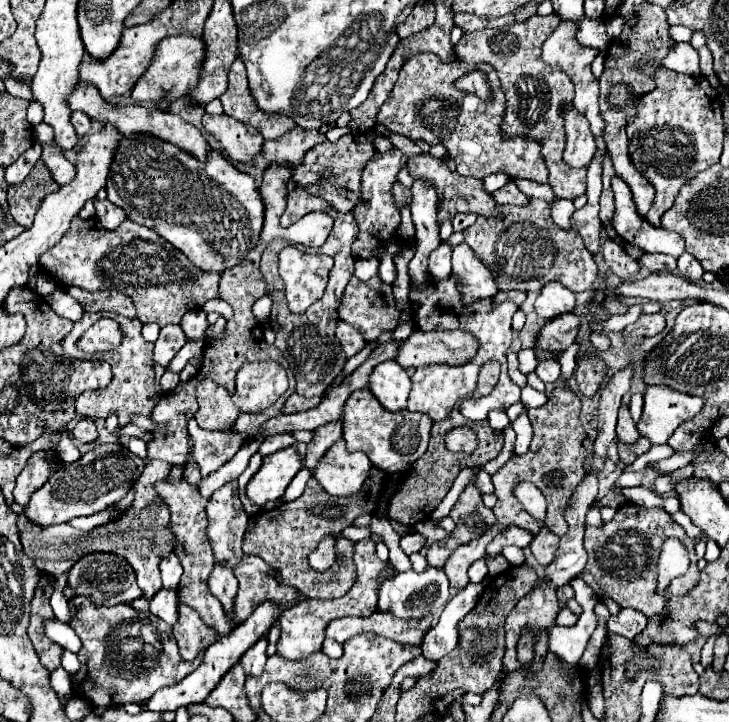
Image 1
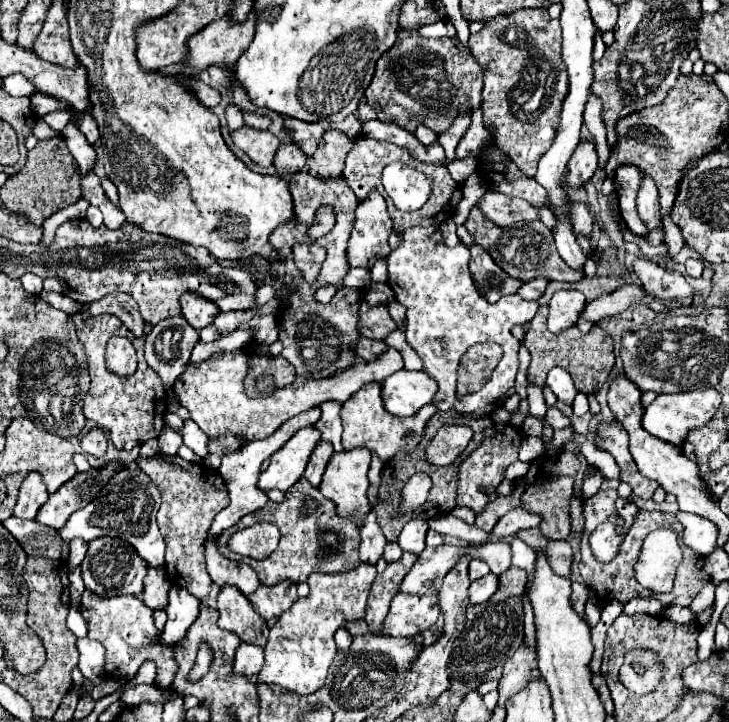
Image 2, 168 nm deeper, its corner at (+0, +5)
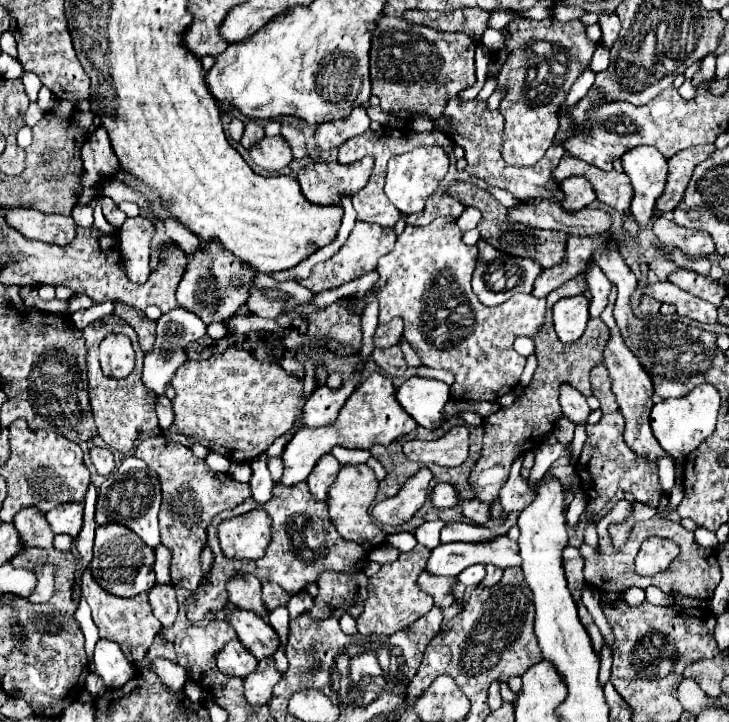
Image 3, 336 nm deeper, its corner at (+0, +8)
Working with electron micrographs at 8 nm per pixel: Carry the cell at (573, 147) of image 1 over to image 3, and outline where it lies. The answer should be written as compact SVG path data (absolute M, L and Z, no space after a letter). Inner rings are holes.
M572 176L570 180L564 180L560 190L564 192L562 208L568 212L578 212L596 200L592 184L588 184L588 180L584 180L582 176Z

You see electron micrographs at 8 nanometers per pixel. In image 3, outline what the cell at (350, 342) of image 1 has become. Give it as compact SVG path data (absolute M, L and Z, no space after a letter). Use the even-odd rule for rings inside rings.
M392 346L392 348L386 348L386 350L376 348L374 354L372 354L372 360L374 360L374 362L382 368L382 372L388 374L388 376L402 376L402 374L406 372L406 368L408 368L400 346Z

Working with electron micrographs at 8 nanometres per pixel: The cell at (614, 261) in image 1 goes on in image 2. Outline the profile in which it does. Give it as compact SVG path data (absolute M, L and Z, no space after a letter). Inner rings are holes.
M636 259L632 263L632 271L638 275L644 291L652 299L668 301L674 297L692 297L696 293L678 271L664 269L650 259Z

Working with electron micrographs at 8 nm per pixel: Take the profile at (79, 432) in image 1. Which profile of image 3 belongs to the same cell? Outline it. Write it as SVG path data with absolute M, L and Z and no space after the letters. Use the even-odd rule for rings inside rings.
M94 448L90 452L92 456L92 464L96 468L98 474L102 476L110 476L114 472L114 458L112 458L112 452L106 450L106 448Z

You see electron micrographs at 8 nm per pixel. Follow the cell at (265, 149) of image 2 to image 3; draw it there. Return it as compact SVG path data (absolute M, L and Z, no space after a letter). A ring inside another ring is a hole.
M266 136L260 144L252 146L250 156L260 168L270 172L278 172L294 160L292 150L288 148L288 142L282 136L274 136L274 138Z

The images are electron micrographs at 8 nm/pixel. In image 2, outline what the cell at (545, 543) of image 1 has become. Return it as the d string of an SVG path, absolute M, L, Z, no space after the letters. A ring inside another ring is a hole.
M548 541L544 555L556 575L568 577L570 575L570 563L572 563L572 549L568 541Z

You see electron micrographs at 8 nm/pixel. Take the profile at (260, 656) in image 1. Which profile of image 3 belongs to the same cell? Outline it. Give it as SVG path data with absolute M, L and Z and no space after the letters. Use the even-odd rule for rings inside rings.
M238 638L224 644L224 648L216 654L218 670L228 676L246 678L248 674L252 674L256 670L256 664L258 662L254 660L254 656L240 644Z

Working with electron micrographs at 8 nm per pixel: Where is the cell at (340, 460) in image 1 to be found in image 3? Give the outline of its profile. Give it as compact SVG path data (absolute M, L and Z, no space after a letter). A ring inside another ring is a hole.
M358 464L358 466L342 466L340 474L336 478L336 484L332 484L330 492L328 492L328 506L330 506L330 520L334 522L338 534L344 540L356 542L360 546L364 546L366 550L372 550L380 544L384 544L388 532L384 532L382 528L378 528L370 514L368 508L374 502L378 492L378 480L374 476L374 472L368 468L368 464Z

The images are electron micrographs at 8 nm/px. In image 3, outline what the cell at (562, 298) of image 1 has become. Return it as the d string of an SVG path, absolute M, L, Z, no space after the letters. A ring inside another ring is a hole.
M570 296L554 306L554 328L562 342L576 342L588 322L588 298Z

